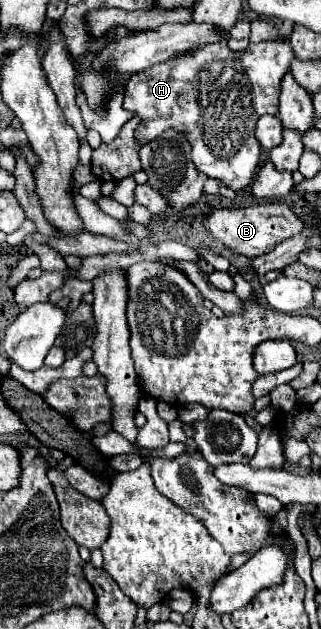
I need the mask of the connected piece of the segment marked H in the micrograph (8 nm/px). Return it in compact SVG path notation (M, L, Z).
M288 37L250 43L242 53L230 51L226 41L210 43L194 55L176 57L132 75L126 83L124 109L142 119L136 135L140 143L156 139L168 127L186 131L198 171L222 179L238 191L252 181L258 167L260 147L254 139L256 121L266 113L278 113L280 79L292 61L294 53Z

